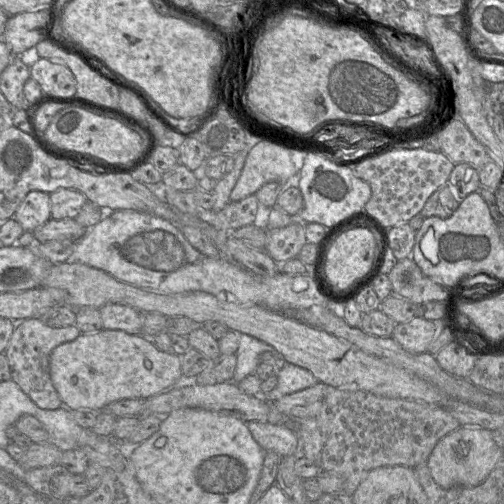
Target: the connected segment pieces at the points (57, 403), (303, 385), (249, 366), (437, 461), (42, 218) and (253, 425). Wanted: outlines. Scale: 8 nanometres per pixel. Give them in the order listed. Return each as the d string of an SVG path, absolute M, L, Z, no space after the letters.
M37 318L16 323L9 344L4 351L8 359L11 380L41 409L55 410L63 406L50 377L50 355L59 345L75 340L81 333L77 326L53 328Z
M280 362L276 371L277 386L267 394L264 400L274 402L285 395L292 394L316 385L319 381L308 370L289 362Z
M239 333L237 364L233 382L238 384L247 376L252 375L260 363L261 354L265 351L273 352L275 349L250 335Z
M460 426L438 441L427 464L434 481L443 488L474 487L482 483L503 458L503 449L497 445L492 432L480 426Z
M38 190L28 192L13 218L22 226L24 232L33 232L51 219L50 194Z
M250 421L248 429L256 442L266 452L276 452L281 457L296 455L297 436L287 426L262 421Z

